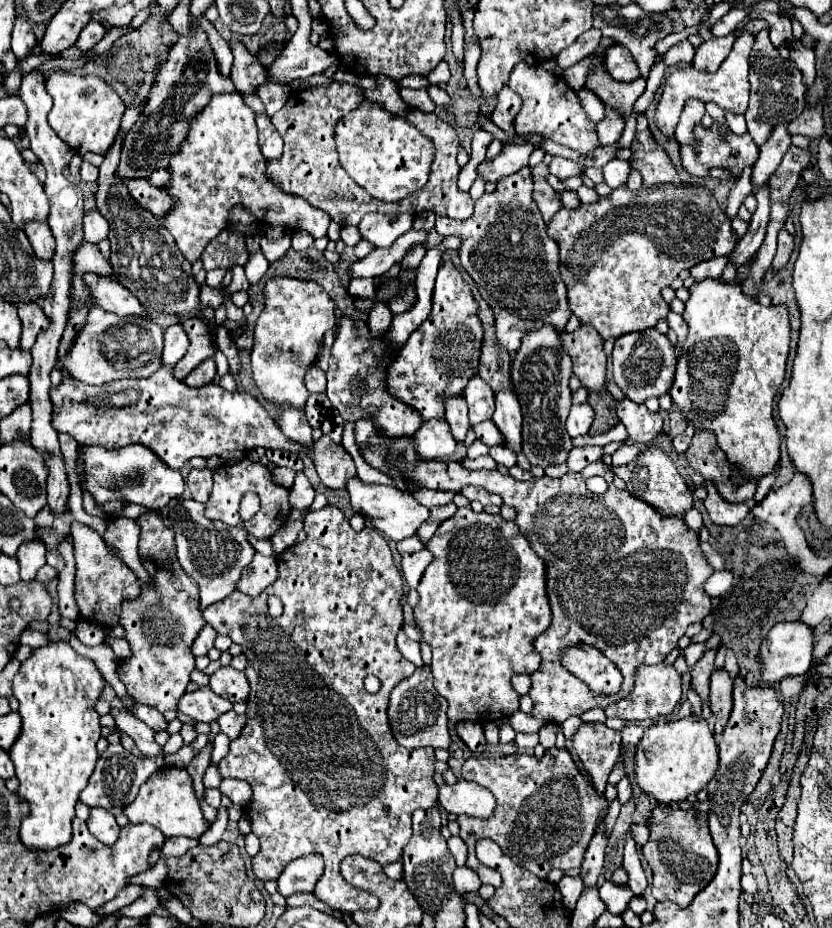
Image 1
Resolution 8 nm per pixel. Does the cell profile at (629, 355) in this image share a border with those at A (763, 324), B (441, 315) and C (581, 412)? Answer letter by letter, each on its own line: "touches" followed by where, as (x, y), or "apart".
A: touches (674, 374)
B: apart
C: apart

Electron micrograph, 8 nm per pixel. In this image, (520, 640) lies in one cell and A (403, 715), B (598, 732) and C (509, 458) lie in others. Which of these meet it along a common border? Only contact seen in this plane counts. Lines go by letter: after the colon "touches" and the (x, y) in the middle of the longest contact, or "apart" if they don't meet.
A: touches (438, 692)
B: apart
C: apart

